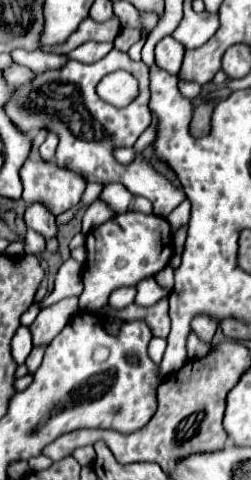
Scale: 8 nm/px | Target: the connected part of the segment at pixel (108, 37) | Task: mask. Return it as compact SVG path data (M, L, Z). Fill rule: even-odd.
M87 17L79 29L59 47L53 47L53 49L45 49L45 51L55 51L55 53L71 53L73 49L77 49L79 45L87 43L87 41L113 41L119 33L119 19L111 19L111 23L95 23L91 17Z

